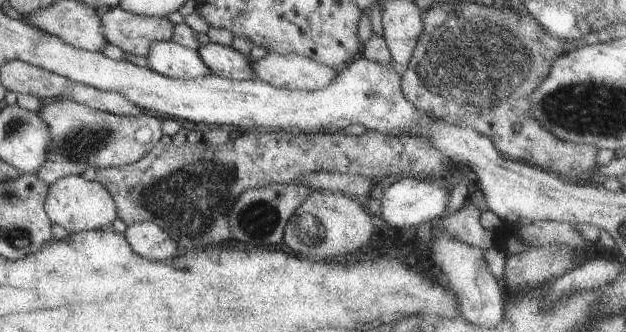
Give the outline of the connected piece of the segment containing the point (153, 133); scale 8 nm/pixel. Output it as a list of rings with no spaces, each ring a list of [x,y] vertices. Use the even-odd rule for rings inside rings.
[[[57,98],[37,113],[50,127],[51,143],[46,160],[36,169],[35,175],[48,186],[65,176],[79,176],[88,167],[119,167],[139,161],[163,136],[162,121],[155,113],[147,111],[120,116]]]

